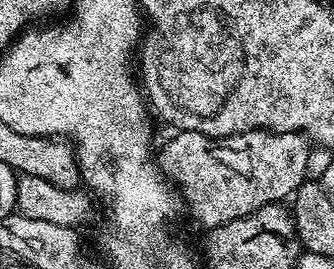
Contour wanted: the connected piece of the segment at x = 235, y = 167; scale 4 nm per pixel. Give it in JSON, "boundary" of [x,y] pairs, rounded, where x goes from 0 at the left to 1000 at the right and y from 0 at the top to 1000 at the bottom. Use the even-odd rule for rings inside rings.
{"boundary":[[[536,483],[527,487],[521,502],[524,509],[518,509],[479,565],[473,554],[470,606],[485,651],[542,703],[557,784],[572,784],[575,810],[608,844],[608,855],[647,848],[674,825],[698,825],[710,810],[734,810],[746,796],[757,796],[757,781],[781,781],[781,766],[805,766],[808,758],[832,758],[856,747],[856,729],[859,740],[880,732],[883,710],[892,706],[904,691],[907,673],[919,665],[916,606],[925,599],[925,572],[937,539],[901,491],[802,491],[796,483],[778,483],[769,491],[722,491],[713,506],[659,506],[647,513],[641,506],[617,506],[599,491],[554,491]]]}

